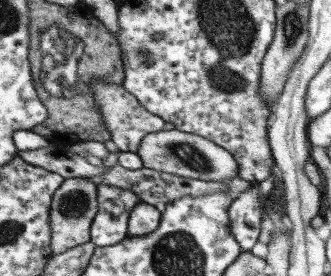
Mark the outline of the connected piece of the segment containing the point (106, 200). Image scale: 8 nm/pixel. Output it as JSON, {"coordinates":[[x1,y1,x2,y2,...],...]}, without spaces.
{"coordinates":[[96,184,96,213,90,224,90,240,95,247,113,246,129,236,127,219,140,198,130,190]]}

